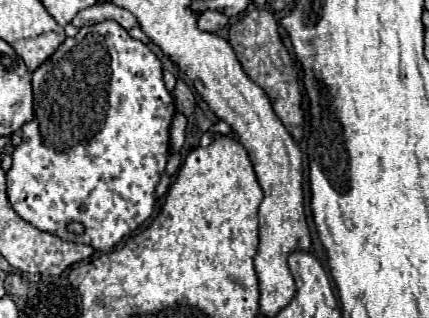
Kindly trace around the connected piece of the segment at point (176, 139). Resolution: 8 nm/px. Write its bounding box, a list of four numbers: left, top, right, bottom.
[169,112,187,154]

